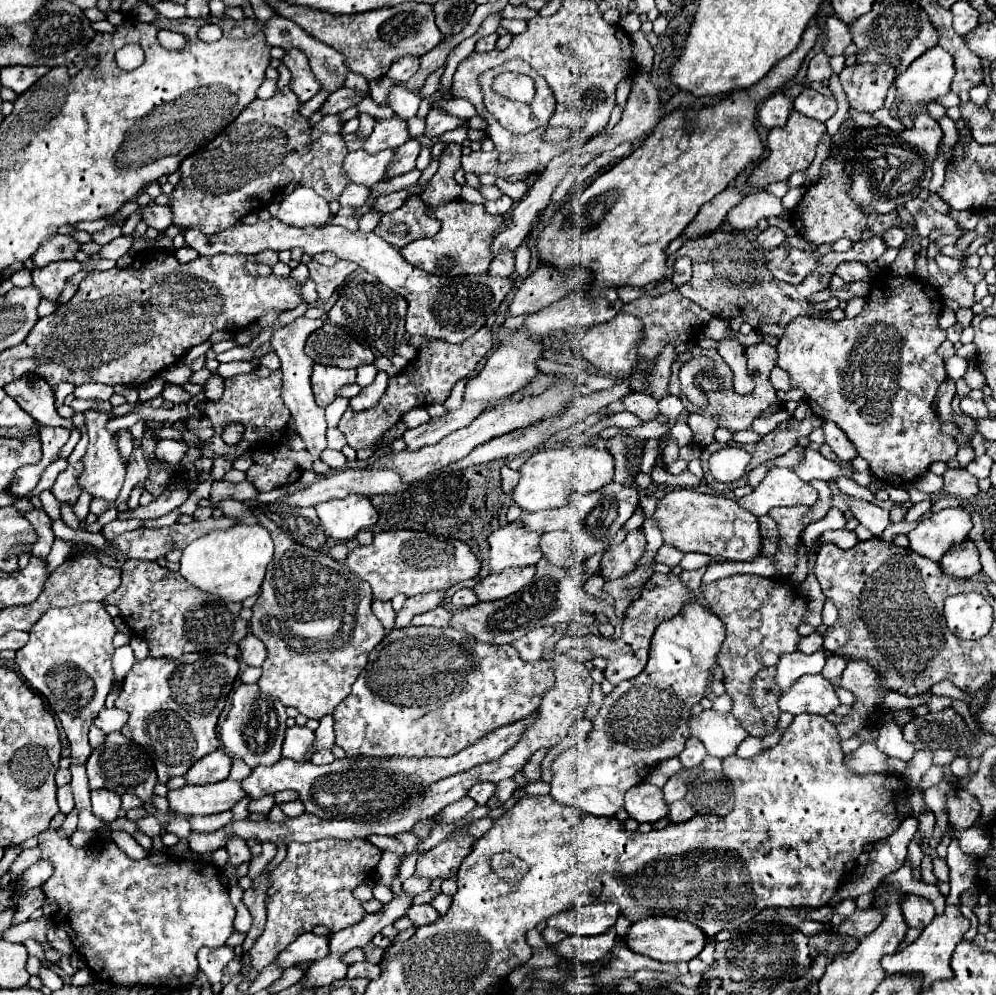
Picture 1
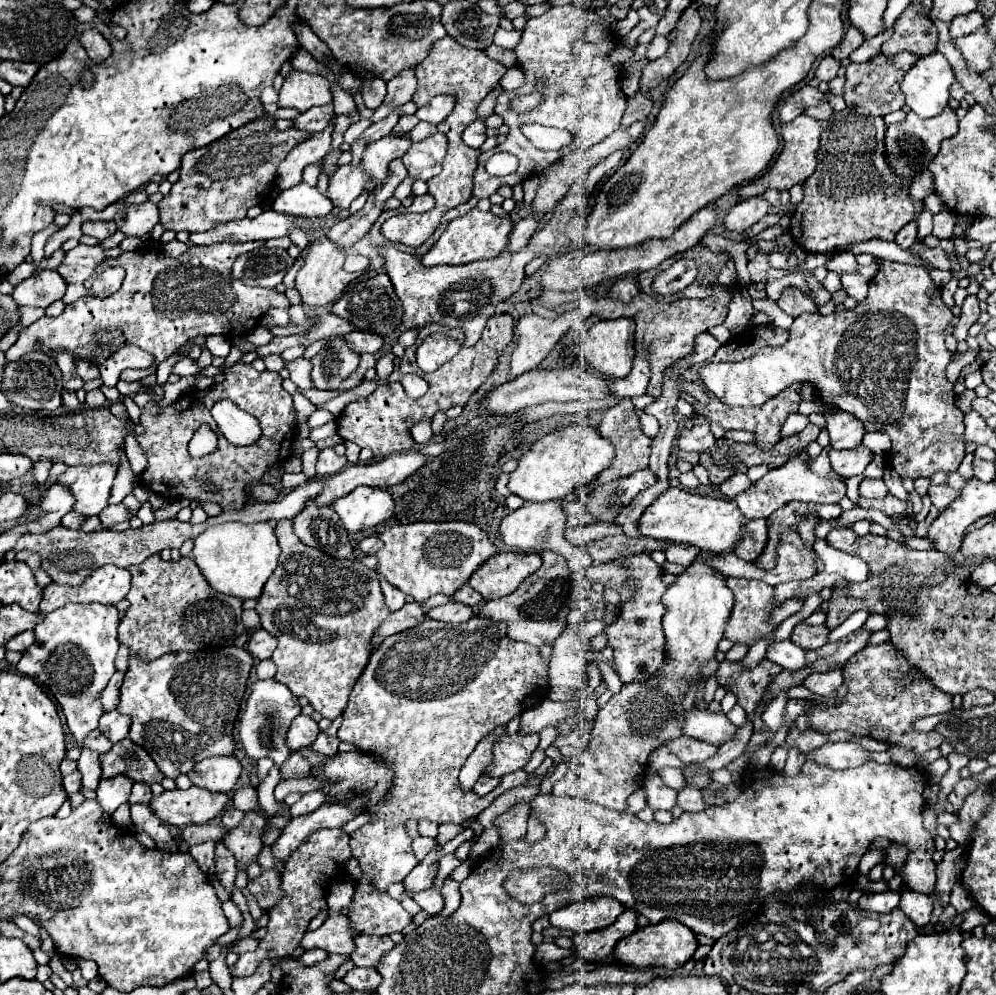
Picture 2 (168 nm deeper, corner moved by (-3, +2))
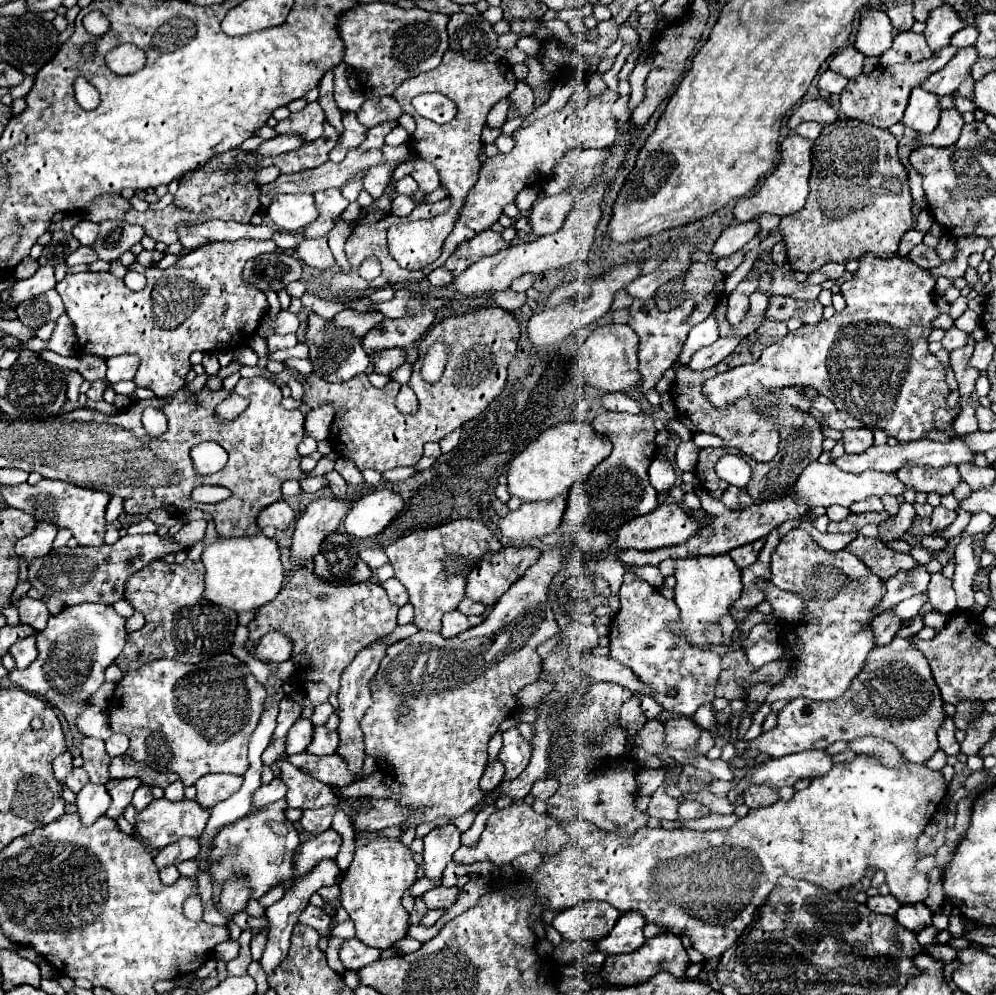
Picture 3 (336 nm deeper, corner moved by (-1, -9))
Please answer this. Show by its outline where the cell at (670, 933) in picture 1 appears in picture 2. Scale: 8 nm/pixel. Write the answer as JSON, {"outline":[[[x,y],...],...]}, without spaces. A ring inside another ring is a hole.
{"outline":[[[660,921],[656,925],[648,925],[648,927],[638,929],[630,937],[624,937],[614,949],[614,959],[616,959],[616,963],[638,967],[638,969],[644,969],[644,967],[678,969],[686,961],[692,959],[696,947],[698,947],[698,941],[696,941],[694,933],[690,933],[682,923],[678,923],[678,921]]]}

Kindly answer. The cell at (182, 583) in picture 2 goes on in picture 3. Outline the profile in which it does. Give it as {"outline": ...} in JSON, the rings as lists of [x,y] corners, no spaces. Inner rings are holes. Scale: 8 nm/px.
{"outline":[[[186,558],[182,564],[166,564],[164,560],[154,560],[128,578],[124,600],[146,618],[140,630],[128,634],[122,654],[116,658],[116,664],[124,672],[142,668],[152,660],[170,658],[194,664],[232,650],[234,630],[238,626],[236,612],[204,600],[202,562]]]}

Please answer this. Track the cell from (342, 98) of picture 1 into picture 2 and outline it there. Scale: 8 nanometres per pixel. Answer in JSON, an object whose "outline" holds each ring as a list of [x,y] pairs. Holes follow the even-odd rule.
{"outline":[[[326,105],[326,107],[318,107],[318,109],[310,109],[306,113],[300,113],[296,119],[294,119],[294,129],[300,129],[300,131],[306,131],[306,133],[318,133],[322,129],[328,127],[330,119],[332,119],[334,111],[332,111],[332,105]]]}

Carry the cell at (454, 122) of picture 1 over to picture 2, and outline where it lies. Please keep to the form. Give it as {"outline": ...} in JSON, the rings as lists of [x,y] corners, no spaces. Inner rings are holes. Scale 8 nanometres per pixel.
{"outline":[[[434,133],[432,137],[414,143],[402,157],[402,161],[414,179],[428,181],[430,177],[442,171],[442,159],[446,155],[446,147],[448,147],[446,137],[442,133]]]}

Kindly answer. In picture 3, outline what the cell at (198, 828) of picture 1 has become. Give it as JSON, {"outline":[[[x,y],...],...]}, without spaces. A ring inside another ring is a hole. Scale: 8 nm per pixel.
{"outline":[[[278,800],[262,810],[252,812],[246,818],[224,826],[214,836],[210,856],[202,866],[212,874],[218,884],[222,884],[232,874],[248,876],[252,898],[260,898],[262,894],[266,894],[282,878],[292,878],[292,856],[300,846],[300,838],[296,828],[284,816],[286,808],[286,800]]]}

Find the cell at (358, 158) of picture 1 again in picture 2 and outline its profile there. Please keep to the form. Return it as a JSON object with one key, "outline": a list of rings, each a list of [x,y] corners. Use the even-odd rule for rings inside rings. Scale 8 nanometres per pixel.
{"outline":[[[344,165],[330,177],[326,197],[332,201],[334,207],[348,209],[350,203],[362,193],[366,181],[368,181],[368,175],[364,173],[362,165],[360,167]]]}

